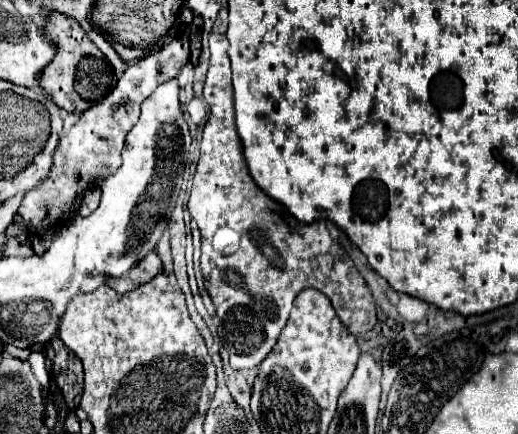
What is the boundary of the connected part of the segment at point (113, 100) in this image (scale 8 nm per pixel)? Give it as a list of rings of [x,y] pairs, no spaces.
[[[182,36],[172,38],[158,52],[136,60],[100,102],[82,112],[80,120],[72,126],[72,130],[60,138],[60,144],[54,154],[52,176],[48,176],[48,180],[36,192],[28,192],[24,196],[18,214],[28,224],[30,230],[40,232],[60,228],[58,218],[62,216],[64,206],[78,202],[84,196],[84,192],[92,188],[100,178],[106,178],[120,168],[122,164],[120,152],[128,128],[132,128],[140,118],[140,104],[158,84],[182,72],[184,64],[188,62],[188,54],[190,54],[188,40],[184,40]]]

